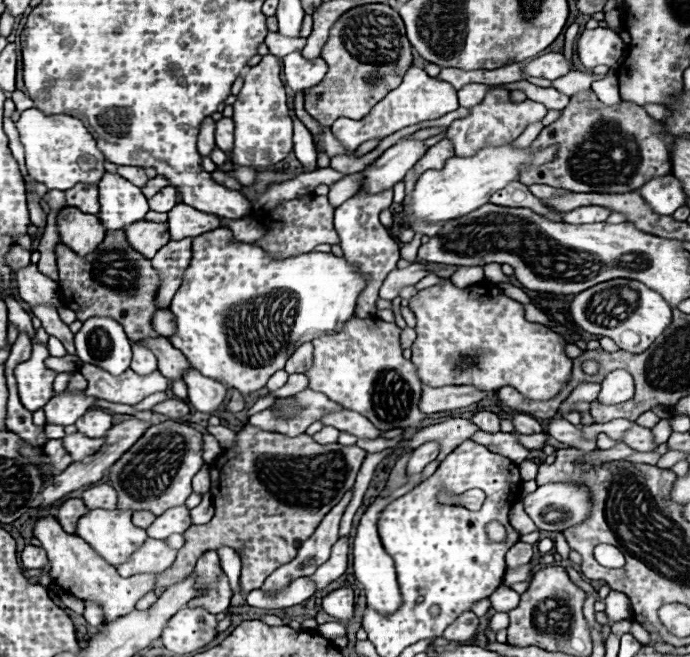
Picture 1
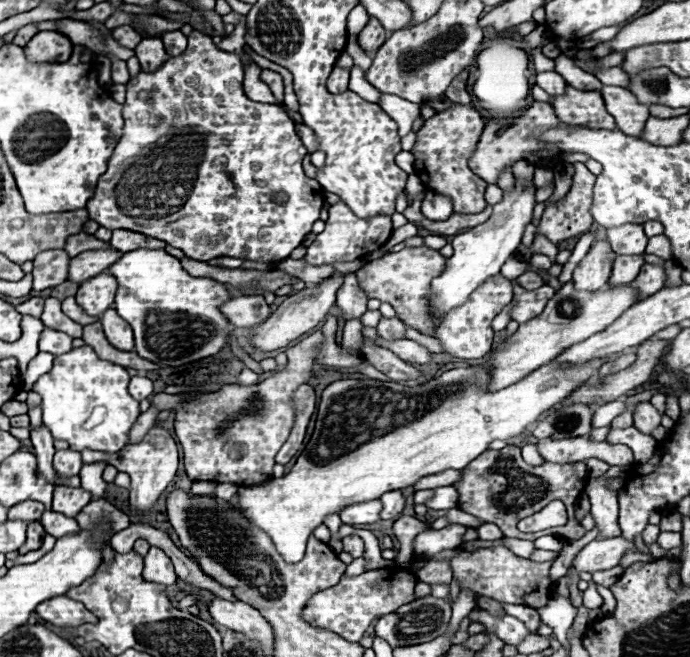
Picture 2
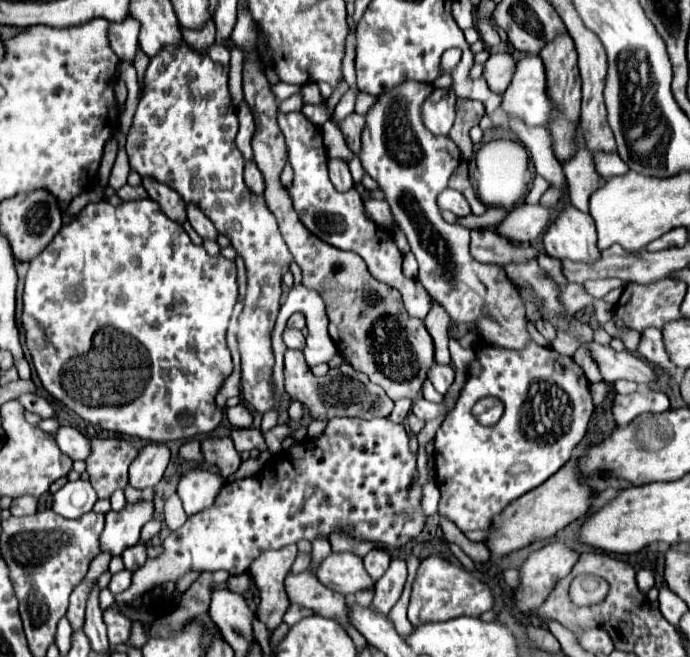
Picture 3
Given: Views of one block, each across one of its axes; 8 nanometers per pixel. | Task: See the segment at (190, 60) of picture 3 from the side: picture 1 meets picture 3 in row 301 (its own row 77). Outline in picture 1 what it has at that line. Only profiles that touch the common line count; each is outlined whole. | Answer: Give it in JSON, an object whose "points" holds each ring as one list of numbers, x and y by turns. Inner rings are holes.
{"points":[[272,54,264,56,258,66,252,66,250,72,244,76,244,86,234,102,234,148,230,150,230,162,234,166,252,166,252,168,270,168,282,162,292,152,292,118,288,116,286,108,286,90,280,80,280,60]]}

